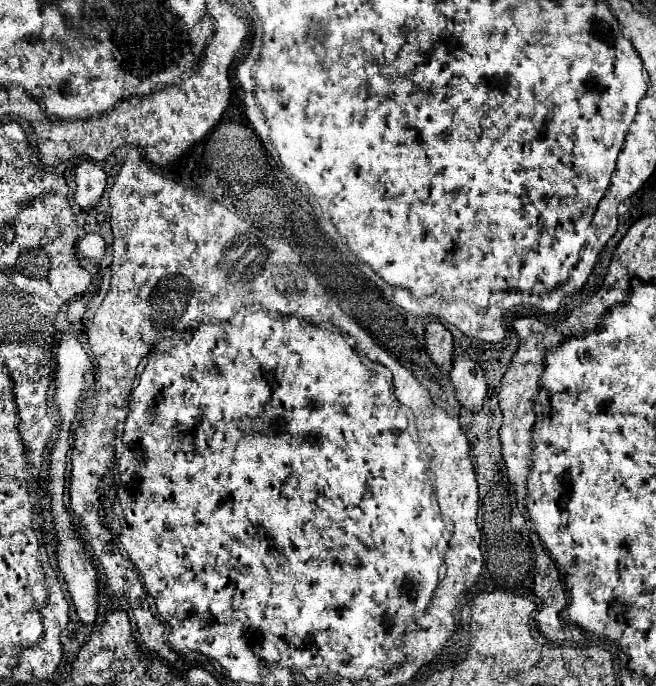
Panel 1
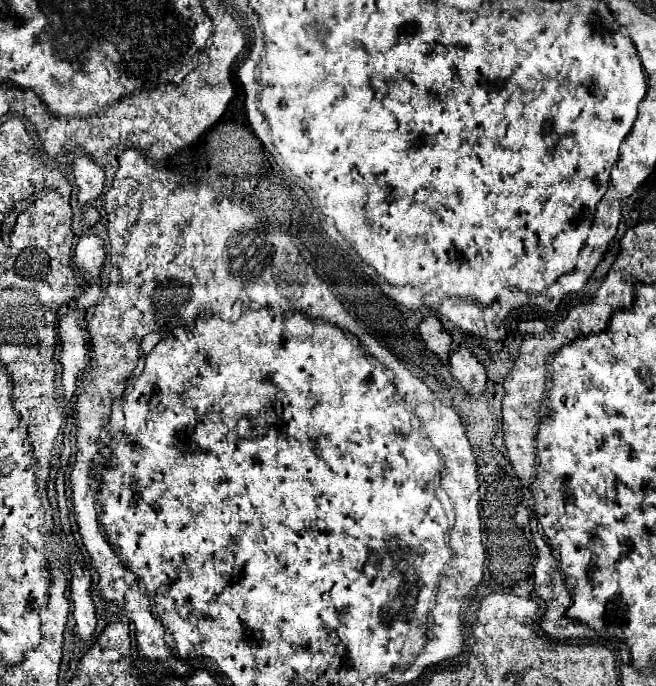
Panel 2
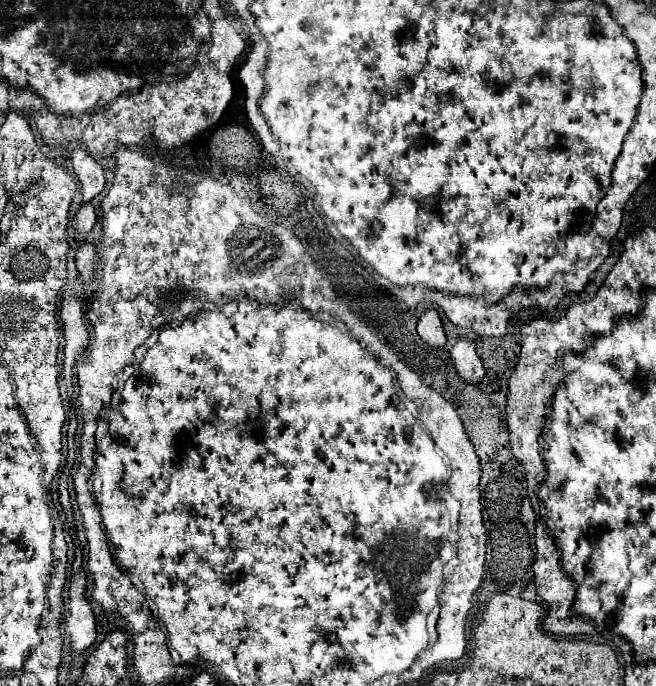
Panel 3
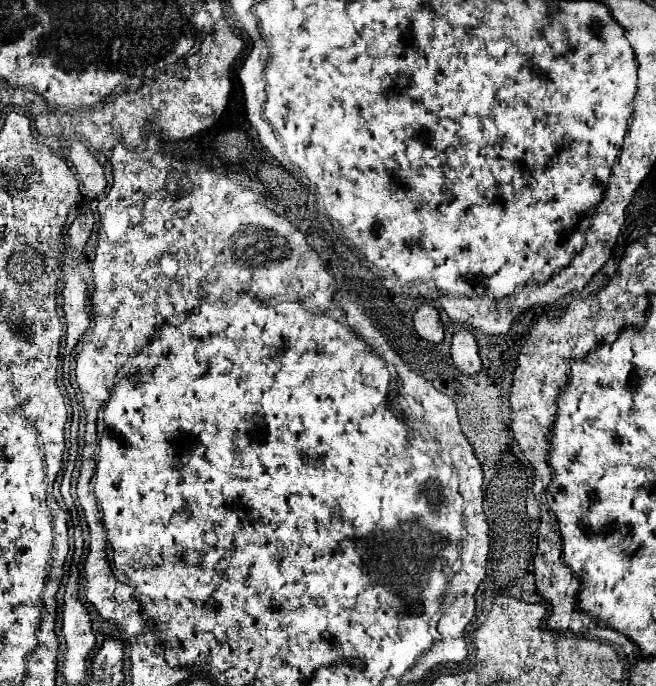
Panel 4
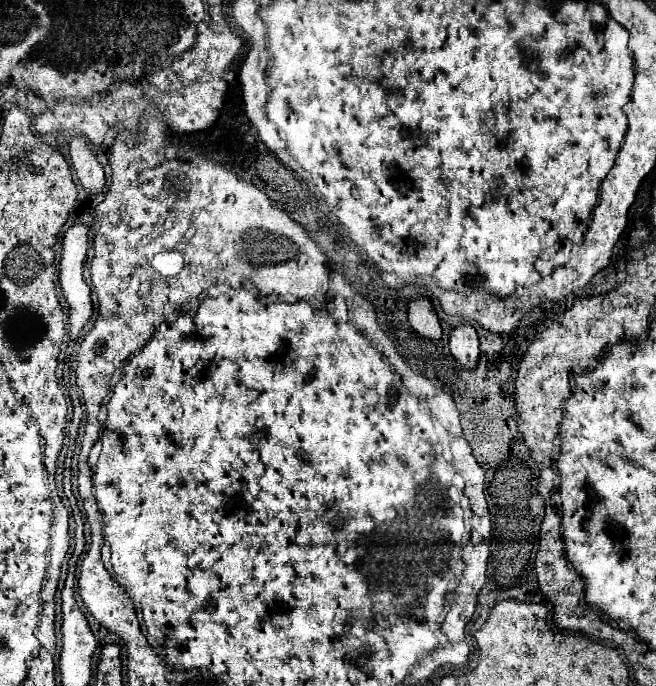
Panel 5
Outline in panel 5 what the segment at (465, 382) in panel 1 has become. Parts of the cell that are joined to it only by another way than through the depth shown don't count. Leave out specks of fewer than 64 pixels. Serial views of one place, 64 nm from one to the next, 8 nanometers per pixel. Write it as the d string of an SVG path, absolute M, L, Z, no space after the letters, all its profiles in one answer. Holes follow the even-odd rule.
M460 324L452 330L450 352L462 368L474 370L478 366L478 334L470 324Z

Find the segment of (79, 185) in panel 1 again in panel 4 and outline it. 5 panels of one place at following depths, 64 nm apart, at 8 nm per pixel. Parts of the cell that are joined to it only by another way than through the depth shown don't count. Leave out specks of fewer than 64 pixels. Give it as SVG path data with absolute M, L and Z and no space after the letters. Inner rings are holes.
M72 142L70 158L72 158L72 164L76 168L78 178L82 180L84 196L86 198L100 196L106 188L106 178L104 178L104 172L102 172L102 164L88 152L88 148L82 142Z

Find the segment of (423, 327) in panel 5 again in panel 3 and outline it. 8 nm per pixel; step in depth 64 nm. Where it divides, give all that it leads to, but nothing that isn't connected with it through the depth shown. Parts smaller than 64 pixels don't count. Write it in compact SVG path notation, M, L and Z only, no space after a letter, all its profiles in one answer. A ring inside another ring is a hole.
M426 310L418 320L418 334L420 338L430 344L432 348L442 348L446 344L446 334L436 310Z

